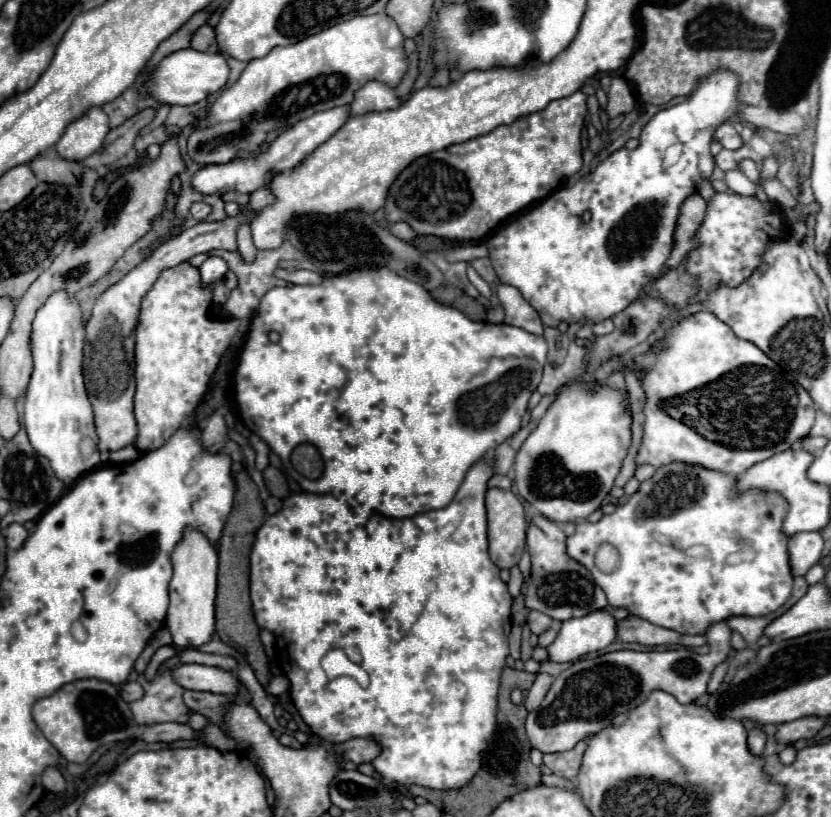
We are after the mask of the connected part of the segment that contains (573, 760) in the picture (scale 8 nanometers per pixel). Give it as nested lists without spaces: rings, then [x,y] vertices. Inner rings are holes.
[[[580,741],[574,749],[564,751],[564,753],[546,753],[544,755],[544,765],[558,777],[564,779],[574,779],[578,775],[582,755],[588,747],[588,741]]]

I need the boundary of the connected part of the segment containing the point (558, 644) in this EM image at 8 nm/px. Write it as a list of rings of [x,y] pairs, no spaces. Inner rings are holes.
[[[588,613],[588,617],[562,621],[558,637],[548,647],[550,661],[576,661],[582,655],[608,647],[614,639],[616,621],[610,613]]]

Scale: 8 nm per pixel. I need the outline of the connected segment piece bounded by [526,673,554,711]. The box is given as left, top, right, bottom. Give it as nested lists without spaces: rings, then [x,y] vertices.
[[[538,673],[536,681],[534,681],[534,685],[532,685],[532,689],[528,691],[528,697],[526,697],[526,709],[528,711],[534,711],[542,703],[542,699],[546,697],[552,681],[554,681],[554,677],[550,677],[546,673]]]

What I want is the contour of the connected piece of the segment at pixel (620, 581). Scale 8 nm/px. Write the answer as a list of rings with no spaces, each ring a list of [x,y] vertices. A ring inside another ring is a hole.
[[[672,463],[660,467],[654,477],[644,481],[642,487],[624,505],[618,505],[614,513],[604,515],[598,523],[580,521],[574,535],[566,539],[568,555],[584,565],[598,585],[602,583],[610,607],[624,607],[636,617],[644,617],[654,625],[678,633],[704,635],[708,627],[734,615],[758,617],[774,613],[786,603],[792,591],[792,573],[786,551],[788,537],[780,533],[786,505],[776,493],[738,495],[734,483],[736,477],[700,469],[698,465]],[[698,501],[712,501],[712,519],[710,515],[706,517]],[[600,543],[618,549],[620,565],[610,573],[604,573],[594,565],[594,553]]]

